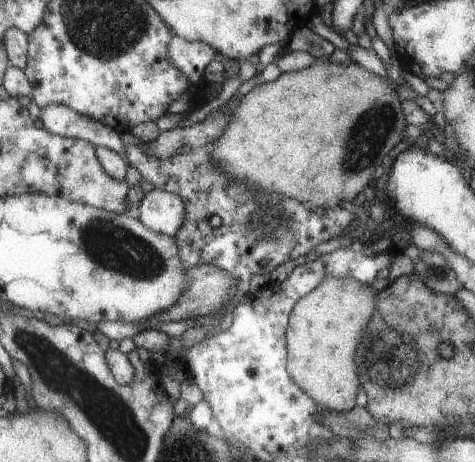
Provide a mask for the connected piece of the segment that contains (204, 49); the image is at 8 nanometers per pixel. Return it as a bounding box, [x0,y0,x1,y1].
[168,35,216,85]

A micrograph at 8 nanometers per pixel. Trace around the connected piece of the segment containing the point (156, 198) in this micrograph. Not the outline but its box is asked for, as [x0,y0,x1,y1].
[134,188,183,238]

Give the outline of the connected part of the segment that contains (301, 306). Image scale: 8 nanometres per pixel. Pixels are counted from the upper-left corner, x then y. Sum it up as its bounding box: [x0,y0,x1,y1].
[286,277,376,412]

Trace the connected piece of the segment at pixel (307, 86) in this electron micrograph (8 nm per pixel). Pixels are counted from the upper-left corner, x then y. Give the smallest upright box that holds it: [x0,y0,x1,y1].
[209,59,405,209]

